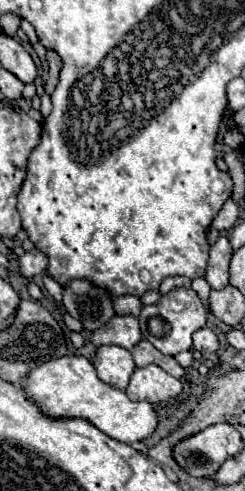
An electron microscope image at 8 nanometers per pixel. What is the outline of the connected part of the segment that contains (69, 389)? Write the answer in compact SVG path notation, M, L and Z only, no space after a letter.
M63 356L57 360L49 360L31 370L27 374L27 380L29 384L25 384L23 388L27 396L37 402L43 414L51 418L85 418L101 432L119 442L141 442L149 438L159 424L159 414L151 402L133 402L121 388L101 382L95 374L93 364L85 356Z

